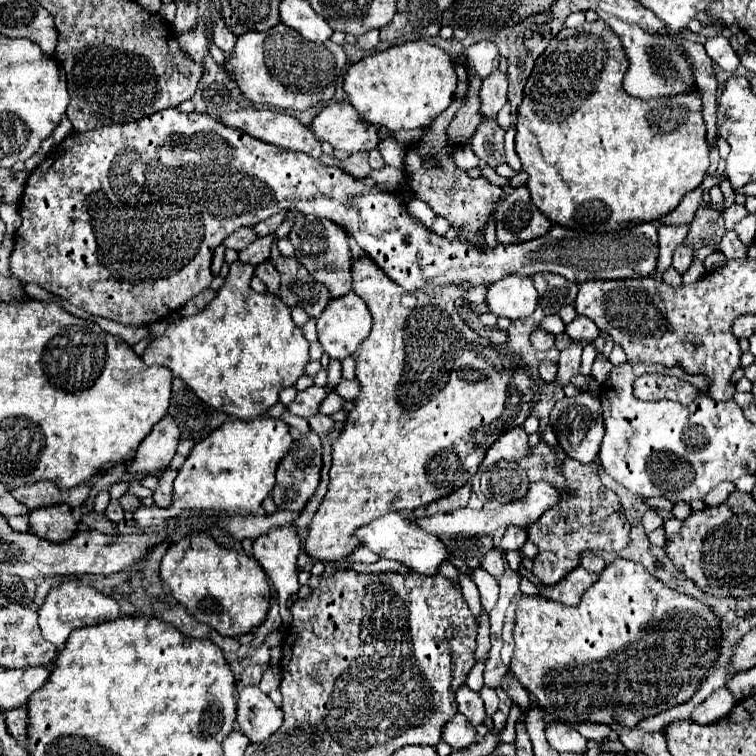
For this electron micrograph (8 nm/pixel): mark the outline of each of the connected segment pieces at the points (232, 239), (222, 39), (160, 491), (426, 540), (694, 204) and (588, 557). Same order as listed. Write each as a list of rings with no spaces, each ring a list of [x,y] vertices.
[[[239,228],[239,230],[235,230],[235,232],[223,242],[223,246],[225,246],[225,248],[233,248],[233,250],[239,252],[239,250],[247,248],[255,238],[257,238],[257,236],[255,236],[253,228]]]
[[[213,12],[213,44],[223,50],[225,62],[235,54],[235,40],[237,38],[231,34],[231,30],[223,26],[223,16],[219,12]]]
[[[167,468],[167,470],[161,474],[159,486],[157,486],[155,492],[153,492],[153,500],[155,500],[155,504],[157,504],[159,508],[165,508],[165,506],[171,504],[171,494],[173,494],[173,480],[175,480],[175,476],[177,476],[177,470],[173,470],[173,468]]]
[[[387,512],[383,518],[377,518],[375,522],[363,526],[363,530],[359,530],[357,536],[361,538],[363,546],[371,548],[381,558],[397,560],[397,562],[405,564],[407,568],[411,568],[423,576],[435,576],[439,566],[449,560],[449,552],[447,552],[445,544],[435,534],[421,530],[417,524],[409,522],[399,512]]]
[[[701,188],[691,190],[691,192],[679,202],[679,206],[677,206],[673,212],[665,214],[659,222],[661,222],[661,224],[669,224],[669,226],[691,224],[691,220],[693,220],[693,216],[695,216],[695,210],[697,210],[699,204],[701,204],[701,198],[703,198],[703,190],[701,190]]]
[[[581,552],[581,566],[583,566],[585,570],[591,570],[591,572],[595,572],[595,574],[601,574],[603,568],[605,568],[605,562],[603,562],[603,558],[601,558],[599,554],[595,554],[595,552]]]

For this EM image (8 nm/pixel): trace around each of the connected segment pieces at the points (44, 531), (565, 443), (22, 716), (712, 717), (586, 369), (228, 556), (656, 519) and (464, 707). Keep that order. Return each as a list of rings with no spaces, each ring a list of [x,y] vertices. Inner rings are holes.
[[[59,504],[43,510],[29,512],[31,530],[47,542],[67,542],[79,528],[79,520],[73,518],[71,508]]]
[[[581,392],[573,398],[561,398],[555,402],[553,410],[551,410],[551,428],[557,434],[557,442],[563,448],[563,452],[581,462],[581,464],[591,464],[595,462],[597,454],[599,454],[599,446],[601,446],[601,438],[603,438],[603,416],[601,416],[601,402],[599,398]]]
[[[17,708],[17,710],[7,710],[5,712],[5,724],[7,732],[25,746],[27,742],[27,708]]]
[[[719,688],[715,690],[715,694],[711,694],[703,704],[699,704],[691,712],[689,720],[695,724],[711,724],[711,722],[717,722],[719,718],[725,718],[733,706],[735,706],[735,700],[731,698],[731,694]]]
[[[589,342],[583,347],[581,367],[579,370],[580,374],[583,374],[583,376],[591,376],[591,366],[593,366],[596,355],[597,352],[593,342]]]
[[[199,532],[183,536],[167,548],[159,568],[161,580],[169,586],[171,596],[187,608],[187,612],[217,630],[221,636],[237,638],[255,630],[269,610],[271,588],[265,572],[255,558],[243,550],[227,550],[217,546],[213,536]]]
[[[648,510],[642,517],[642,524],[646,534],[664,525],[663,519],[654,510]]]
[[[463,684],[457,694],[455,694],[455,700],[457,700],[457,710],[467,716],[467,720],[473,724],[473,726],[479,726],[483,720],[485,720],[485,708],[483,708],[483,700],[479,696],[479,692],[473,692],[467,684]]]

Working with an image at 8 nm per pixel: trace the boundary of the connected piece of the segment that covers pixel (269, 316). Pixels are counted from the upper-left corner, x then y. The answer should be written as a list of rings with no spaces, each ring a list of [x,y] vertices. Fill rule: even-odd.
[[[233,262],[215,300],[199,314],[169,324],[163,336],[151,340],[141,356],[147,366],[159,364],[169,368],[175,378],[181,378],[211,408],[223,410],[239,420],[255,420],[265,414],[273,404],[277,404],[279,392],[293,386],[303,376],[309,362],[309,342],[303,338],[301,328],[291,320],[291,310],[283,306],[275,294],[255,292],[249,286],[249,278],[253,278],[253,268],[243,262]]]

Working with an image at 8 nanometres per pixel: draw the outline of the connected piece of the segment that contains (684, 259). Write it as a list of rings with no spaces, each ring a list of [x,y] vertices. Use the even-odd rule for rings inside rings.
[[[683,244],[677,246],[677,250],[673,254],[673,268],[679,270],[679,274],[683,274],[689,268],[691,260],[693,260],[693,250],[687,248],[687,246],[683,246]]]

